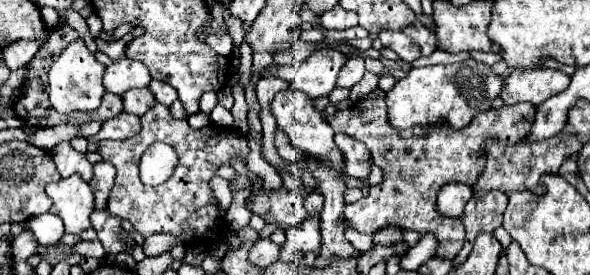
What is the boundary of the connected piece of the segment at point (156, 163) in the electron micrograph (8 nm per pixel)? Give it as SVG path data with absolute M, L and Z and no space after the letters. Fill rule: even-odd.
M156 141L144 151L144 155L140 159L139 176L144 185L155 187L166 182L172 176L172 167L176 167L176 151L170 145Z

